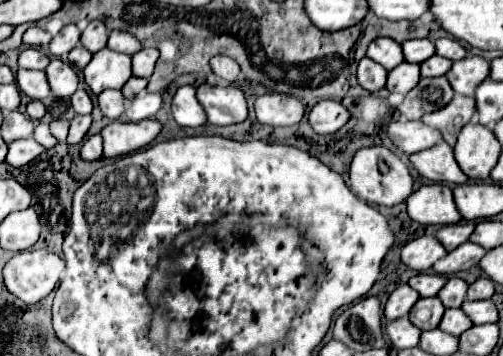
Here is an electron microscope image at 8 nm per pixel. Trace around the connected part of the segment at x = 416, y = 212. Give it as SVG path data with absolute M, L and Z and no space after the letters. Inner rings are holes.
M441 183L423 185L411 193L407 199L407 211L413 221L423 225L447 225L461 221L451 187Z

